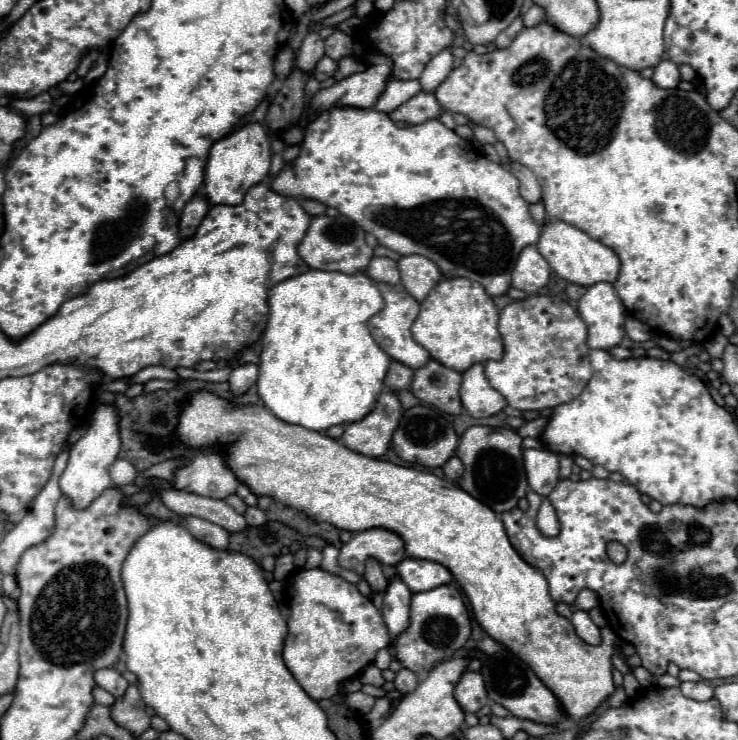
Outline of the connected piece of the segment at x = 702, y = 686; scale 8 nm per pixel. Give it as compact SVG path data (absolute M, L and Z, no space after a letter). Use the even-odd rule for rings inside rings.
M682 682L680 690L684 696L688 696L692 700L700 700L700 702L712 700L712 696L714 696L714 688L706 682Z

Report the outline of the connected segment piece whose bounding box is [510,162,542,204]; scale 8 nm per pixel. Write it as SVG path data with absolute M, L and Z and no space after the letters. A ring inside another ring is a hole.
M510 162L510 170L512 174L520 180L520 196L528 202L528 204L538 204L540 202L540 184L536 180L536 176L522 164L518 162Z

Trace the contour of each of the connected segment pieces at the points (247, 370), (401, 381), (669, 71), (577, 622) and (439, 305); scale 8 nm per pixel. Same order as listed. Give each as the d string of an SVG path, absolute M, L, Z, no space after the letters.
M246 364L246 366L236 366L230 374L230 392L234 396L242 396L248 392L250 386L254 386L258 380L258 366L256 364Z
M392 360L384 384L386 384L386 388L390 388L390 390L394 390L394 392L408 390L410 384L412 384L412 374L414 374L412 368L408 368L408 366Z
M662 60L656 68L654 68L654 76L652 82L656 82L656 86L660 88L676 88L680 84L680 72L678 66L670 60Z
M576 610L574 616L572 616L572 624L576 628L576 634L588 642L588 644L600 644L602 642L602 636L600 636L600 628L590 620L588 612L584 610Z
M468 278L440 280L420 304L420 314L412 324L412 336L440 364L466 372L476 362L502 358L502 336L498 332L498 308L484 286Z

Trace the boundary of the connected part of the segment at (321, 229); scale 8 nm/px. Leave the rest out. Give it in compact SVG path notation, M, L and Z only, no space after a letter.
M324 214L310 220L310 228L298 246L298 254L310 268L356 274L368 266L372 258L372 248L364 242L364 230L360 226L356 226L348 218L330 218Z

